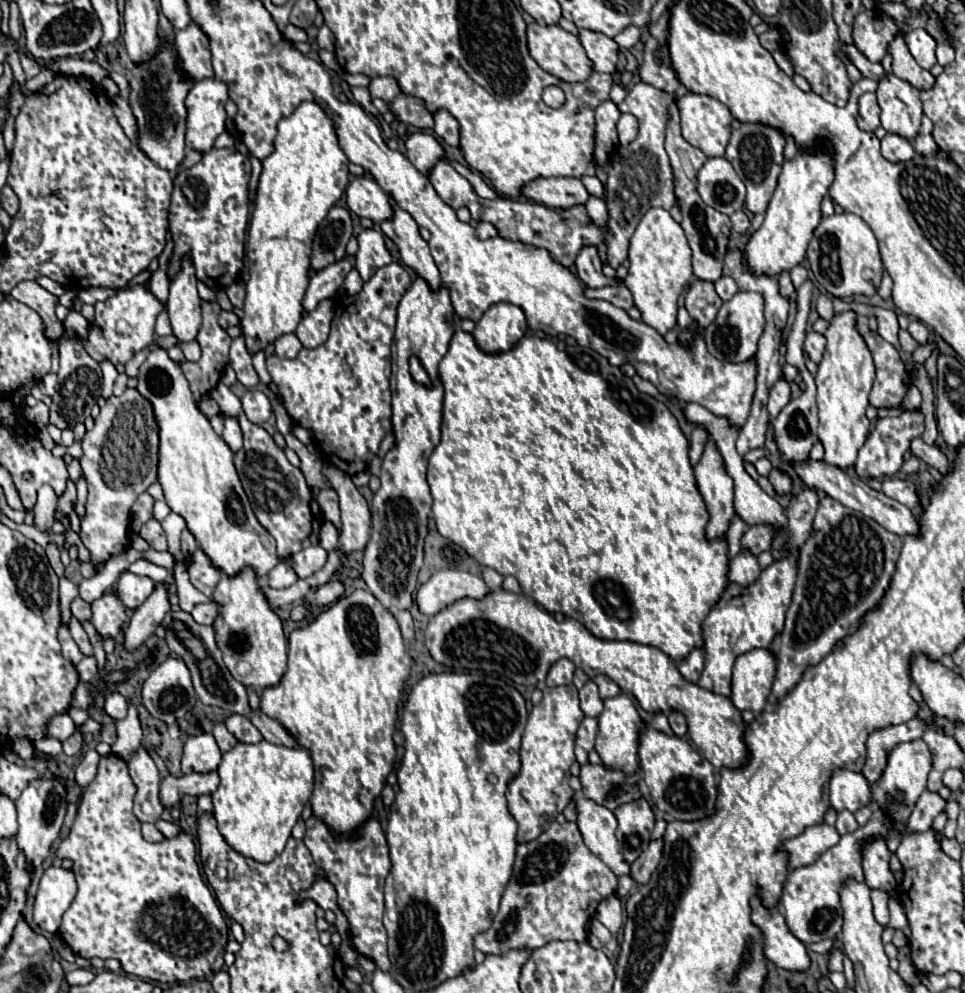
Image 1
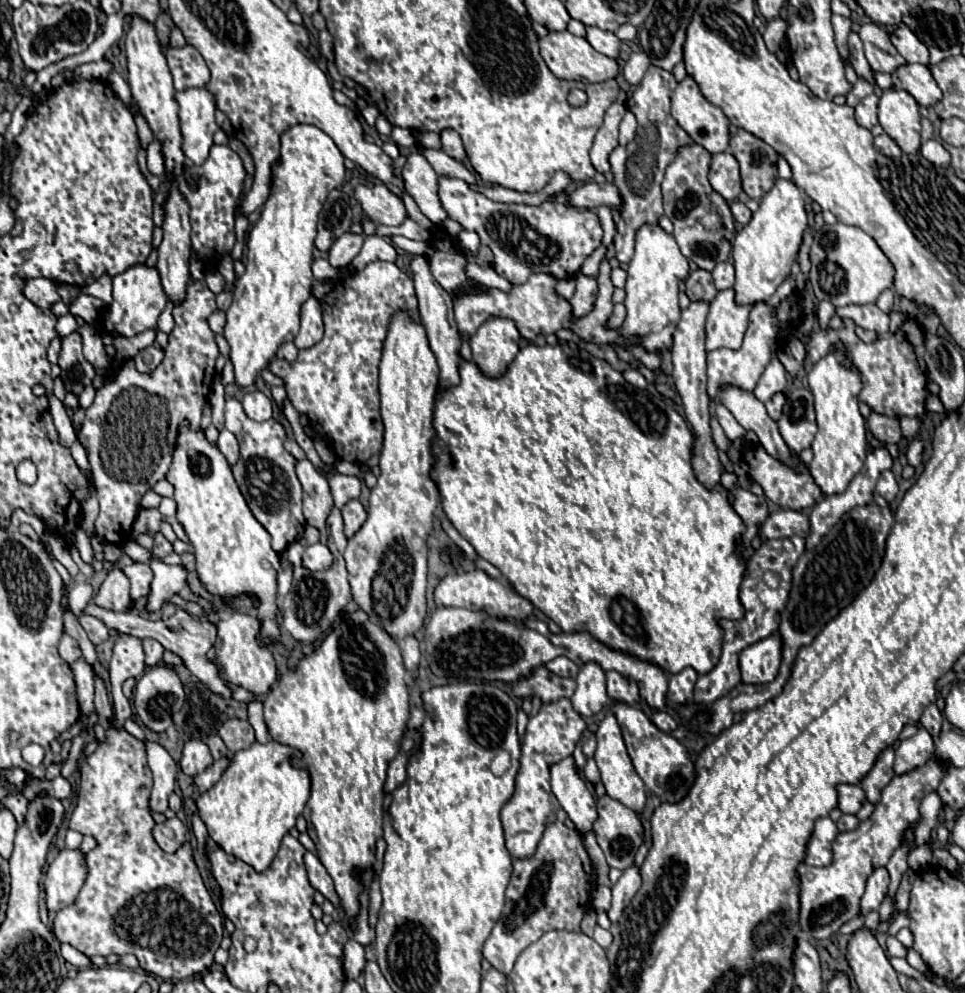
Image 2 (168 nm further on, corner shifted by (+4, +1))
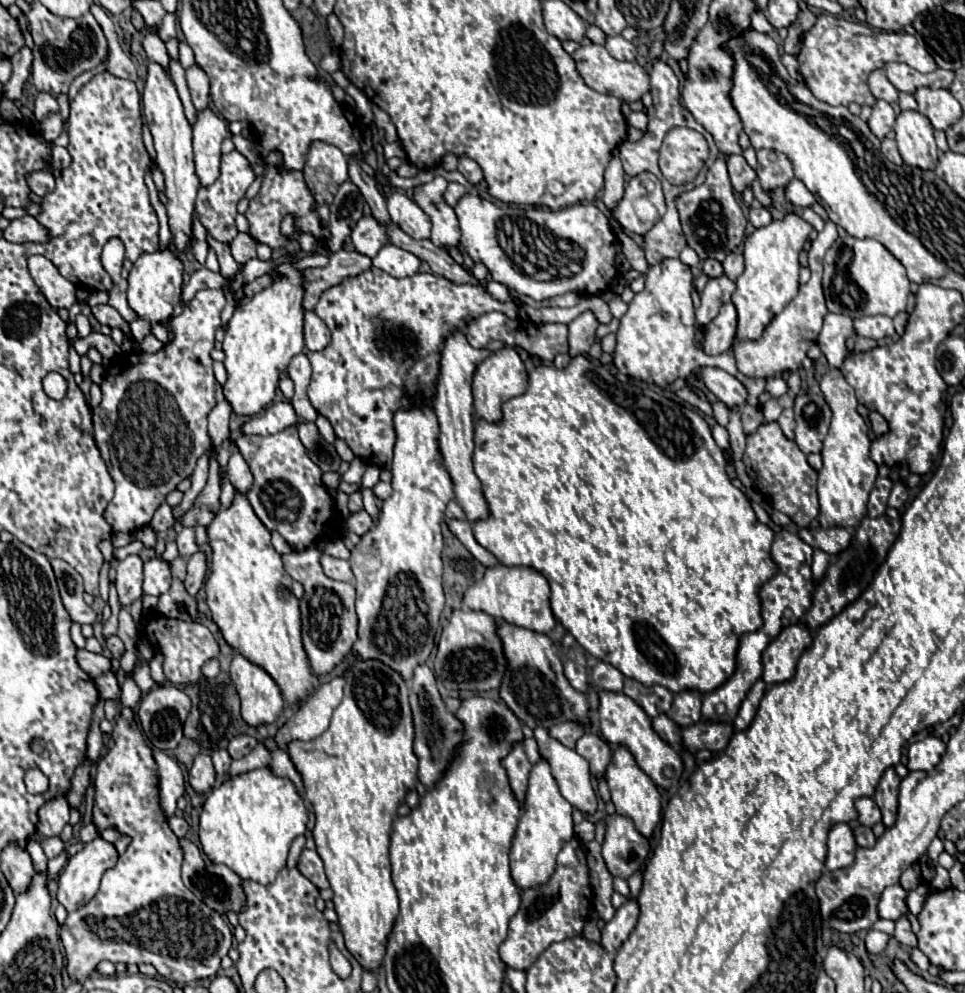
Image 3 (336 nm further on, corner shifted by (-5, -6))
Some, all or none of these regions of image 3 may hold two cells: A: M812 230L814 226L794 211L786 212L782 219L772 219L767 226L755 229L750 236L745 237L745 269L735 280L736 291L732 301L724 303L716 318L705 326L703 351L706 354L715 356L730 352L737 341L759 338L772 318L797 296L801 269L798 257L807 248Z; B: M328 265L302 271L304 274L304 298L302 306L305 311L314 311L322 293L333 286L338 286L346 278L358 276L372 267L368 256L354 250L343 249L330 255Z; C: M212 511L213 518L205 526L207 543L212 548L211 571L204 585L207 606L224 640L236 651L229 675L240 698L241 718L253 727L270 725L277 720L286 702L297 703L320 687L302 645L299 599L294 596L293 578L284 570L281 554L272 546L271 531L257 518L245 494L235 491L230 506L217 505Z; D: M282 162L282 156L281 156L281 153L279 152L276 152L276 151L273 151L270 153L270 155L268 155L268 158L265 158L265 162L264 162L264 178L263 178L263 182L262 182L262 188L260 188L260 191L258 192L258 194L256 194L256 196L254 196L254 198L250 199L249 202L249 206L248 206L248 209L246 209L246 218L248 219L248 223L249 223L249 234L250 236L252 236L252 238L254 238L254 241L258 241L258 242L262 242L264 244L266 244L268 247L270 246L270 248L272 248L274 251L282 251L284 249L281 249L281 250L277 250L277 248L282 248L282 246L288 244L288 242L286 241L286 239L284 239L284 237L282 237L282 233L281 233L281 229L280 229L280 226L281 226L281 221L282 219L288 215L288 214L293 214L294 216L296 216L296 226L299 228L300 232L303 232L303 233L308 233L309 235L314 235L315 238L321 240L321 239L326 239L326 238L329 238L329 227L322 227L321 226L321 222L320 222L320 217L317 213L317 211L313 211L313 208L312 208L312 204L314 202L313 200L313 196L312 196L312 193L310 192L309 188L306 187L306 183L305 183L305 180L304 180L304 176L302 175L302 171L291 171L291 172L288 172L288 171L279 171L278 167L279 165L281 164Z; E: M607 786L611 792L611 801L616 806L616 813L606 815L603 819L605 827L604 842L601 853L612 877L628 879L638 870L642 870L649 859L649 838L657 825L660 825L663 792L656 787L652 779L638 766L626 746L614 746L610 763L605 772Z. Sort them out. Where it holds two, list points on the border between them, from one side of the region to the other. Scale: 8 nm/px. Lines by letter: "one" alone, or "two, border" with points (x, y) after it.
A: two, border (731, 301), (736, 311), (737, 327), (735, 338), (737, 340)
B: one
C: two, border (236, 652), (241, 653), (253, 663), (259, 665), (275, 681), (285, 702)
D: one
E: two, border (616, 813), (627, 815), (633, 825), (647, 839)

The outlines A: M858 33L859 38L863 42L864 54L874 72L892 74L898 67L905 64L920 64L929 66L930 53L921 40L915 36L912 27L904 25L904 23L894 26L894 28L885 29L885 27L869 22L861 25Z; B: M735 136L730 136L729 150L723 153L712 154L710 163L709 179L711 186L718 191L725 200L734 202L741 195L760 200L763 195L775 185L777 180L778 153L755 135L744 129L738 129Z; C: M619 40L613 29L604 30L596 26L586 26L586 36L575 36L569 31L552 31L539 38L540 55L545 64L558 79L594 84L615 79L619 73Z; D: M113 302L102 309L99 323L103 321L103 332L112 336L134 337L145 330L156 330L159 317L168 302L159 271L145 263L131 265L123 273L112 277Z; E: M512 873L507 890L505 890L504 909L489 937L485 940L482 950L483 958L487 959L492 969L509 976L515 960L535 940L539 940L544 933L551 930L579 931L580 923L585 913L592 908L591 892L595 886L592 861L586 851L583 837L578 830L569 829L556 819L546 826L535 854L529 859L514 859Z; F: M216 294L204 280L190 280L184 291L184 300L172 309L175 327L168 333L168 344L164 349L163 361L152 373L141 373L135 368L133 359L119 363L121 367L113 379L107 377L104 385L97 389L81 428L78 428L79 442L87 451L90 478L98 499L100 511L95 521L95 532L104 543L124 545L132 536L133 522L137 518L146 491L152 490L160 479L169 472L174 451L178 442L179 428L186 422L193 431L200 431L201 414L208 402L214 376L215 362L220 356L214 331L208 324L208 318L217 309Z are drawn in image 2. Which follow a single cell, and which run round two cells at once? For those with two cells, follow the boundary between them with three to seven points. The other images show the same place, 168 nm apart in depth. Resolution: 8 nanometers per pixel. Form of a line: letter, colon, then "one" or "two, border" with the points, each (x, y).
A: two, border (888, 31), (887, 38), (906, 63)
B: two, border (729, 149), (739, 166), (743, 194)
C: two, border (586, 36), (586, 40), (596, 50), (618, 60)
D: one
E: one
F: one

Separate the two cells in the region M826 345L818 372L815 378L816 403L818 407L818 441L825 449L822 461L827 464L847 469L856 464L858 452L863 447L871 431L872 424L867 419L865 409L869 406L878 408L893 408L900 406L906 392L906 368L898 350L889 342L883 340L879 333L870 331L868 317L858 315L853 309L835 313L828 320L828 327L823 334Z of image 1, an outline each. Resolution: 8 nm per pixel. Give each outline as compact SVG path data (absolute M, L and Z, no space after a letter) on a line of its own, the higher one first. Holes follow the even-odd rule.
M853 309L835 313L825 329L826 345L815 378L818 407L818 441L825 449L822 461L847 469L856 464L858 452L871 431L865 409L875 381L876 367L865 339L857 326L858 314Z
M858 315L857 326L873 357L876 375L869 393L869 404L878 408L900 406L906 392L906 368L898 350L870 331L868 317Z

